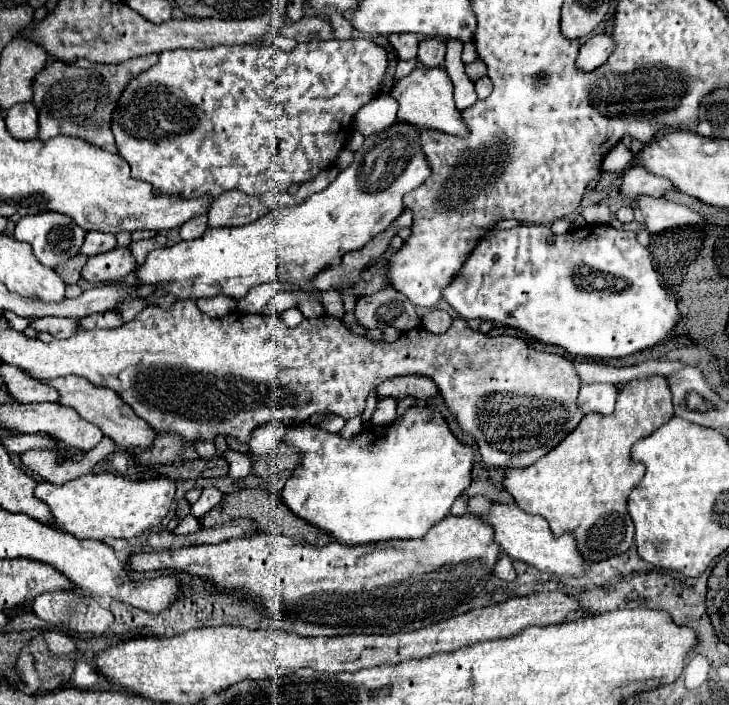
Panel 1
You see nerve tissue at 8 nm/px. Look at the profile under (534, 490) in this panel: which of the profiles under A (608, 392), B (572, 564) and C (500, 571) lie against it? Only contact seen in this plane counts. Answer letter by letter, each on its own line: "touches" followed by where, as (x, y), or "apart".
A: touches (610, 413)
B: touches (552, 531)
C: apart

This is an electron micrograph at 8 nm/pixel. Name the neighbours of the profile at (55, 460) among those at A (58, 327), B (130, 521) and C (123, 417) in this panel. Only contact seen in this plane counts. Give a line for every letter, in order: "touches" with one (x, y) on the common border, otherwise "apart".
A: apart
B: touches (67, 481)
C: touches (112, 440)

